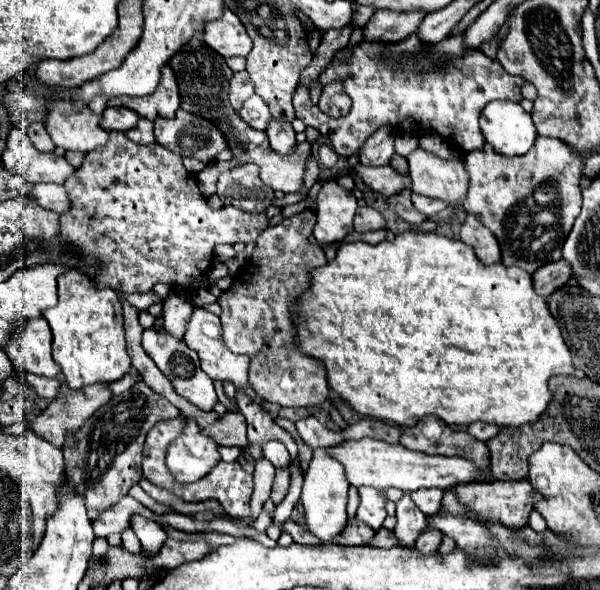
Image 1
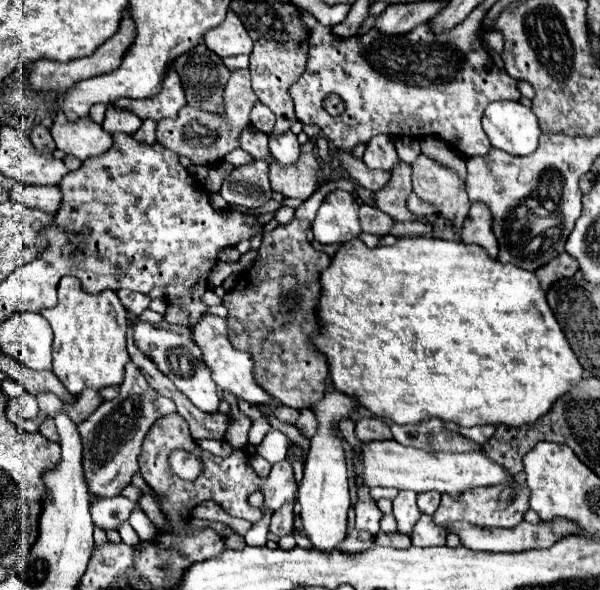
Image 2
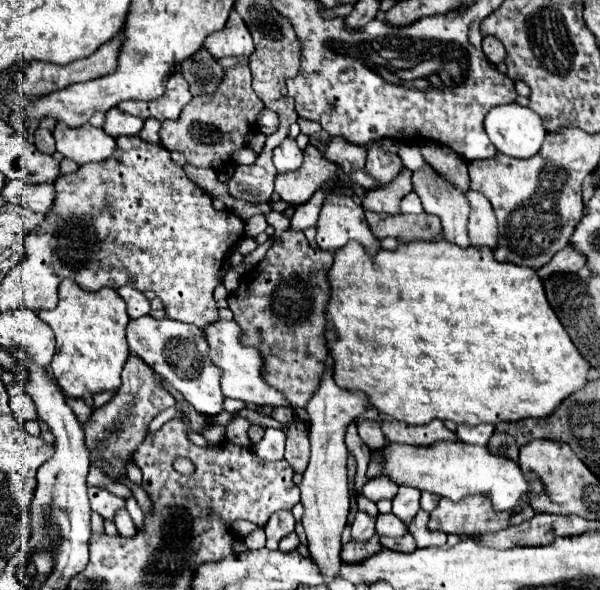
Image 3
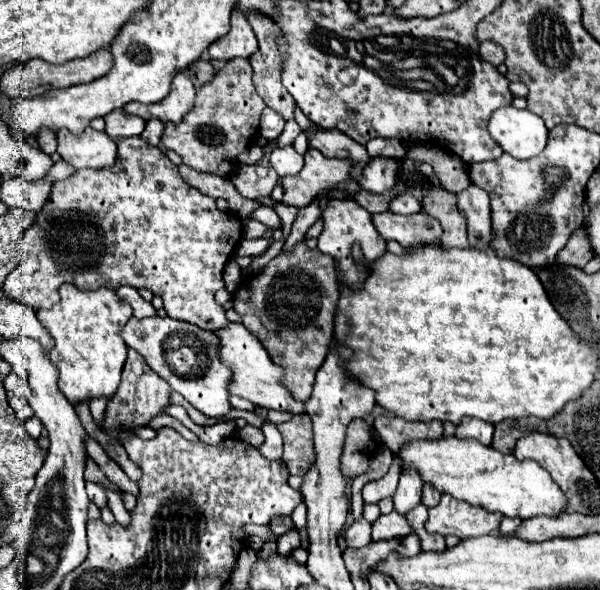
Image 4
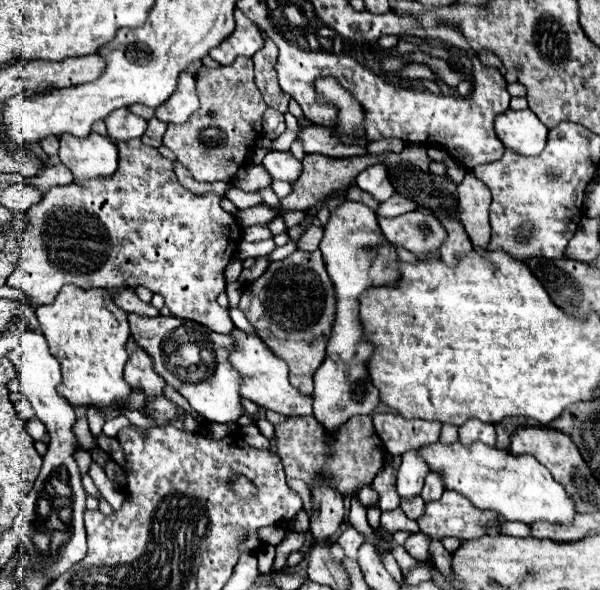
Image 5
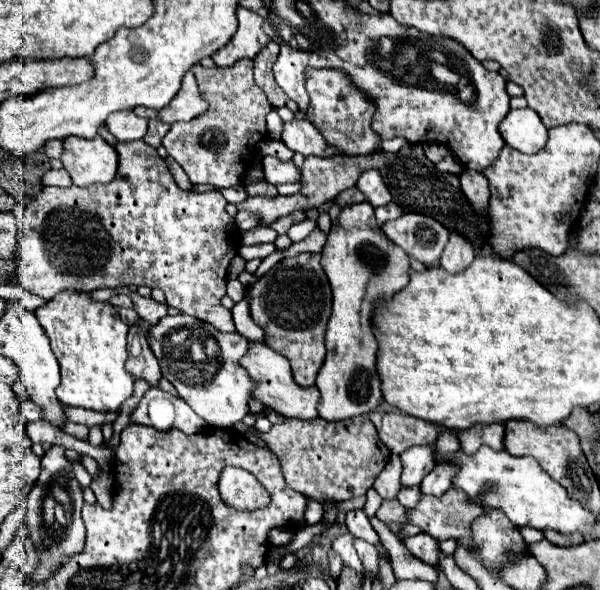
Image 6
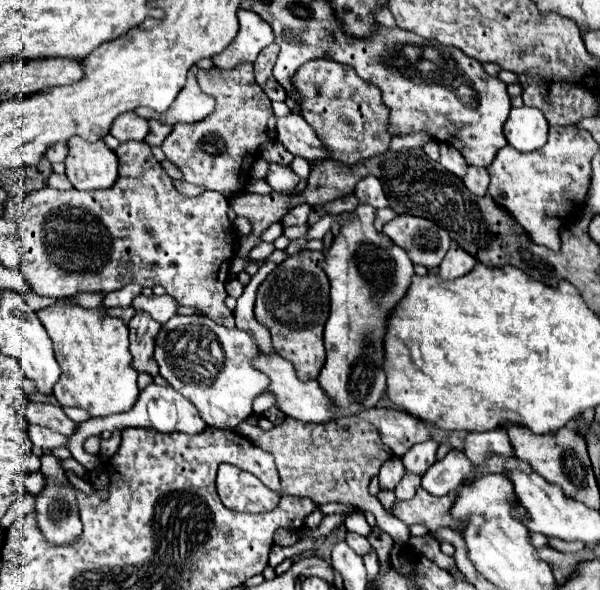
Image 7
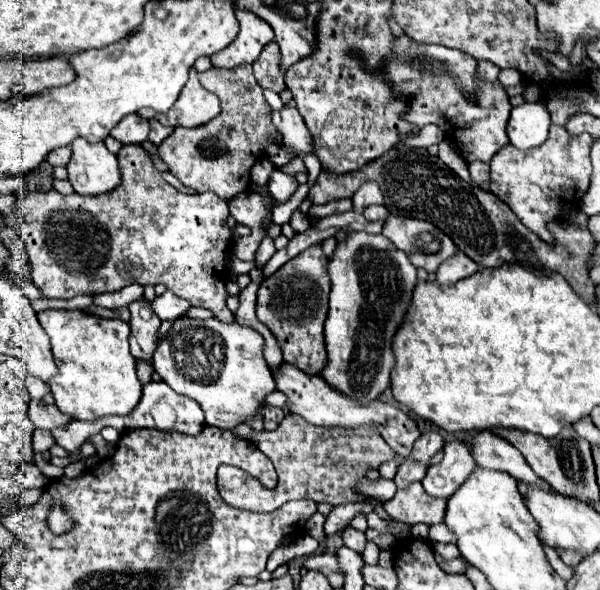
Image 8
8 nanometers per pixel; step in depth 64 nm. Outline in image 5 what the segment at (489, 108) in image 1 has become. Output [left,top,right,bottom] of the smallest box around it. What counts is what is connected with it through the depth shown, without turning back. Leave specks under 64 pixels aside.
[494,110,548,156]

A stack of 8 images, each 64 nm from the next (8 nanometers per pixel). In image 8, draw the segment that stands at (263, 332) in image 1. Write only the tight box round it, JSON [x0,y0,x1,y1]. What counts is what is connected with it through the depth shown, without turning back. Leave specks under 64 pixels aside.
[256,244,330,374]

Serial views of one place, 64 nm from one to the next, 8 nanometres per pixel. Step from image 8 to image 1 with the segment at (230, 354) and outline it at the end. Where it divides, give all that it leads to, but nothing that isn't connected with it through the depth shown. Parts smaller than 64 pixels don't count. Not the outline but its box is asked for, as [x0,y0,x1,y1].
[142,330,216,412]

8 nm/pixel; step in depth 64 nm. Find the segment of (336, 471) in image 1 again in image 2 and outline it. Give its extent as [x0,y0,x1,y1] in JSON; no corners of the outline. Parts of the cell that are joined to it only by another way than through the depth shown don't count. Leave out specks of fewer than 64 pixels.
[298,390,356,550]

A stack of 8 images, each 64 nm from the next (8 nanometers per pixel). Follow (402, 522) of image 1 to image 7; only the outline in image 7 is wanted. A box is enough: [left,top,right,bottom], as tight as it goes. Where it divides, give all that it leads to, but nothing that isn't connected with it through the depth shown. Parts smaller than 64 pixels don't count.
[402,440,438,476]

